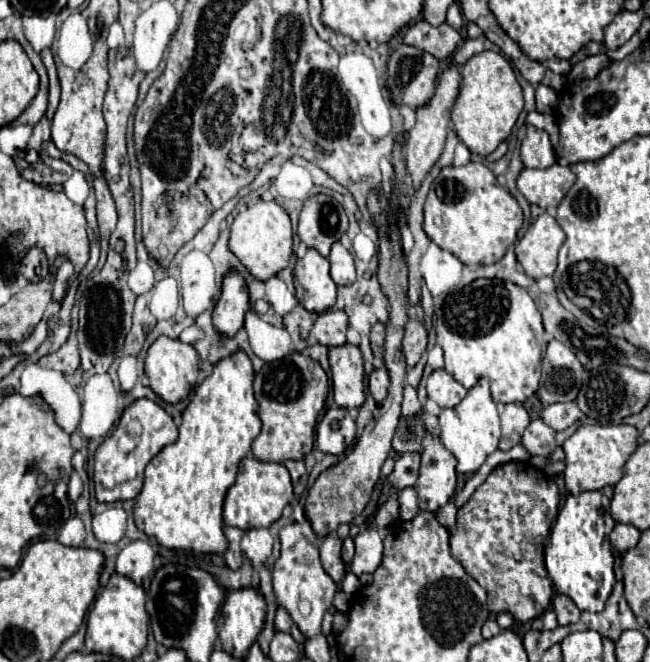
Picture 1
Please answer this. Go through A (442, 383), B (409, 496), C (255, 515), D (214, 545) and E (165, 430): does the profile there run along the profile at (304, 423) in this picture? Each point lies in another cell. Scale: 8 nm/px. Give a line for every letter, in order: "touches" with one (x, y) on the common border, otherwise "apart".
A: apart
B: apart
C: touches (265, 460)
D: touches (257, 412)
E: apart

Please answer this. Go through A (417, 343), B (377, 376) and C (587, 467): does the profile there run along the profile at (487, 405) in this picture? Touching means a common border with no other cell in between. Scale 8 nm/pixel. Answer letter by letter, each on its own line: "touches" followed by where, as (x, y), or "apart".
A: apart
B: apart
C: apart

